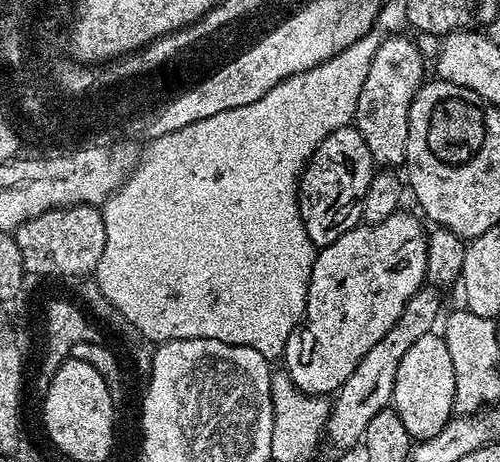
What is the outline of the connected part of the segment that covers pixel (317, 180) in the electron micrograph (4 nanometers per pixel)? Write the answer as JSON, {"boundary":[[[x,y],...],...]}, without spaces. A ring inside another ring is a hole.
{"boundary":[[[350,124],[328,134],[315,148],[297,183],[297,207],[314,247],[339,240],[362,221],[361,203],[375,173],[375,163],[367,140]]]}

